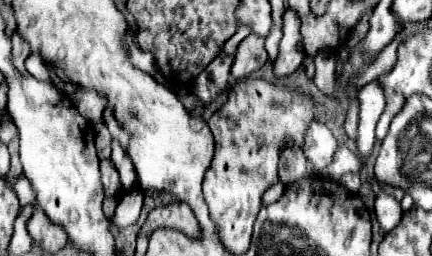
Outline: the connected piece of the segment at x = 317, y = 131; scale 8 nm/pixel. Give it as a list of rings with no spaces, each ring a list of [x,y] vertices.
[[[312,120],[304,134],[302,152],[306,160],[312,162],[318,172],[322,172],[332,162],[332,156],[336,152],[336,140],[322,122]]]

